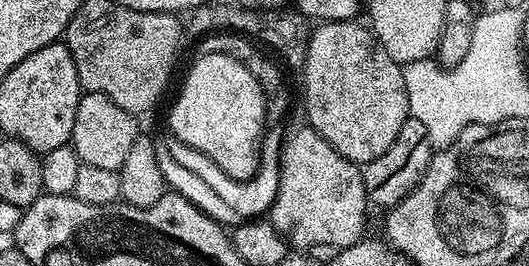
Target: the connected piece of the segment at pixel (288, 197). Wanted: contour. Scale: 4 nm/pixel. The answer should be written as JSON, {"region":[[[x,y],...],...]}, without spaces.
{"region":[[[304,128],[287,135],[280,152],[280,183],[276,199],[272,201],[270,221],[289,247],[311,248],[314,244],[334,244],[338,248],[352,246],[365,237],[364,217],[368,210],[370,203],[359,165],[343,158],[316,130]]]}

